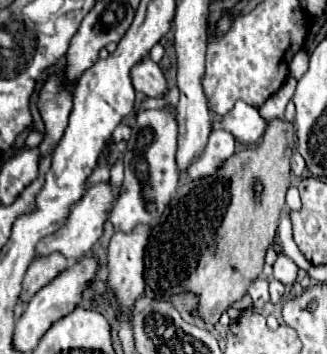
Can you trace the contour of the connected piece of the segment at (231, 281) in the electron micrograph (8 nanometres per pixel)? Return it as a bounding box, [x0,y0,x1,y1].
[145,119,295,323]

